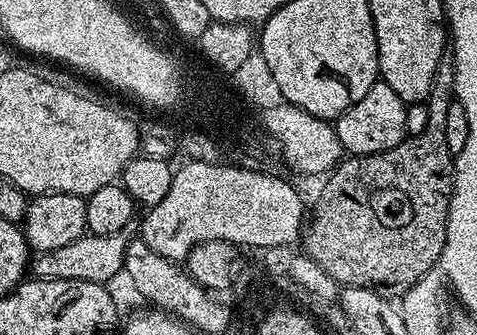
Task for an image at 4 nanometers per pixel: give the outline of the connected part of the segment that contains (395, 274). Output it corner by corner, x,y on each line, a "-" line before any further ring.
443,54
440,58
440,66
434,75
429,101
426,104
430,115
428,126
424,126
420,134
407,135
406,139
392,150
377,152
371,156
350,156
343,159
333,169
335,174
358,174
358,176
362,174
358,182
362,186
360,194
362,194
364,206
358,206
358,202
352,202
350,210
354,218
350,222
344,220
344,228
346,228
344,234
352,234
352,238
318,240
318,242
310,240
306,248
312,248
311,259
315,260
320,269
326,271
339,286
373,288
385,290
387,293
402,294
417,280
423,279
430,267
433,269
437,265
446,241
450,191
454,188
454,157
450,155
446,137
448,106
454,99
454,57
450,54

